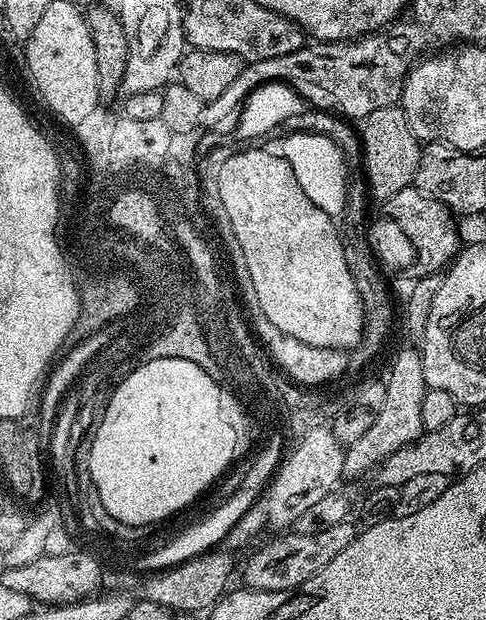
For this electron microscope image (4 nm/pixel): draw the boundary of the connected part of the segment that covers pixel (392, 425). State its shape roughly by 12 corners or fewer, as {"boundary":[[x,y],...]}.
{"boundary":[[400,350],[384,407],[345,446],[347,478],[373,470],[424,432],[421,352]]}

